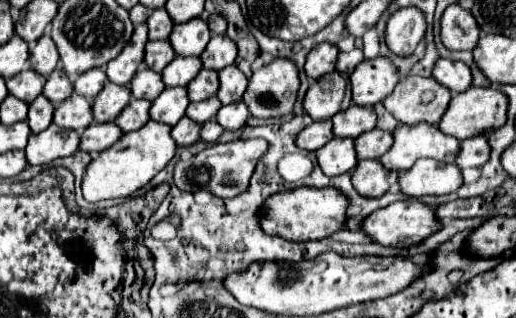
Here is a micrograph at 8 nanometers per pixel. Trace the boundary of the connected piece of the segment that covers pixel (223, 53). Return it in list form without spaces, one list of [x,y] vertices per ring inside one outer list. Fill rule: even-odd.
[[[212,35],[210,43],[206,45],[204,53],[200,55],[206,69],[222,71],[224,67],[232,65],[238,57],[238,47],[228,35]]]

